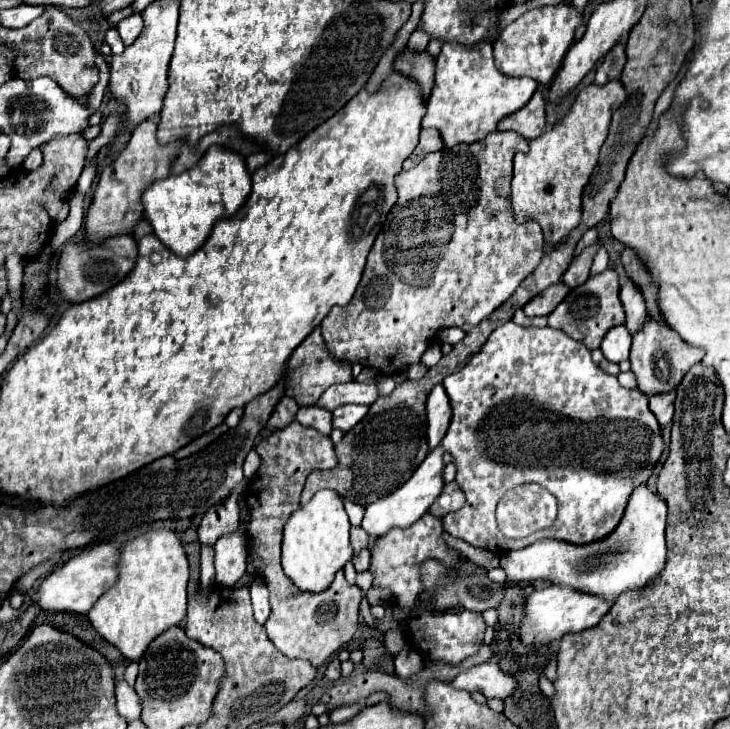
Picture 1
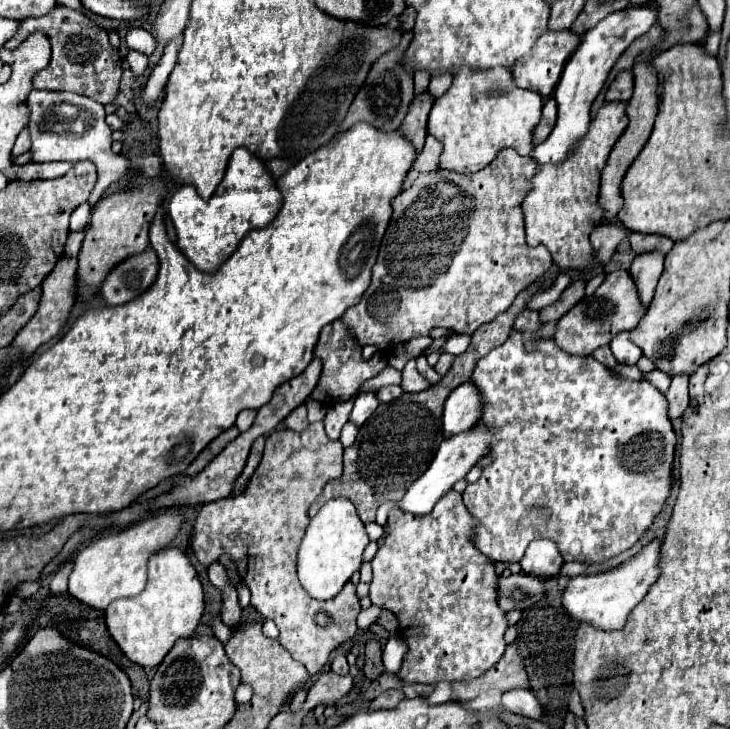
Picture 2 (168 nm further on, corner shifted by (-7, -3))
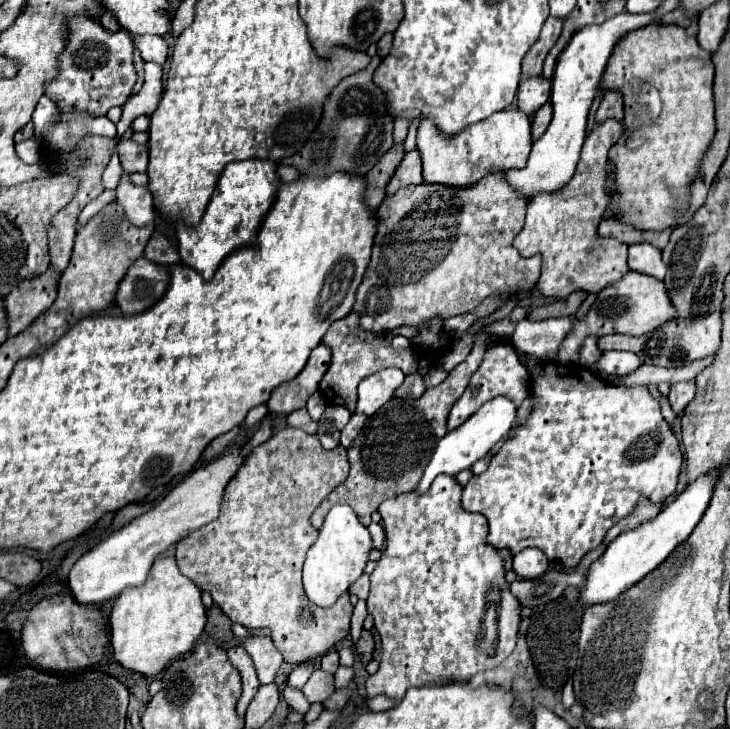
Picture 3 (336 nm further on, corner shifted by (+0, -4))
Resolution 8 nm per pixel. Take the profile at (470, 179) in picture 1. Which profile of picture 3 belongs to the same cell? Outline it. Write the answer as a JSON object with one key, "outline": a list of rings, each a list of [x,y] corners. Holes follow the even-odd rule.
{"outline":[[[503,172],[489,174],[471,188],[451,188],[439,184],[407,186],[385,198],[379,206],[379,224],[371,262],[365,272],[353,310],[361,316],[361,328],[371,332],[391,332],[399,326],[417,326],[429,318],[451,318],[473,310],[487,294],[509,290],[531,290],[539,280],[541,258],[521,258],[513,248],[515,236],[525,222],[527,202],[505,186]]]}

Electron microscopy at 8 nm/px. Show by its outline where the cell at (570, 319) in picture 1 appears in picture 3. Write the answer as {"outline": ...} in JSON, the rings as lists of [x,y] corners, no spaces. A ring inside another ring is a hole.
{"outline":[[[629,272],[621,282],[615,286],[607,286],[597,294],[597,300],[593,308],[589,310],[587,318],[583,322],[575,320],[575,326],[571,334],[563,340],[561,350],[559,350],[559,362],[563,366],[573,366],[577,364],[579,356],[579,346],[587,334],[595,336],[605,336],[605,334],[631,334],[631,336],[641,336],[645,332],[651,332],[671,320],[677,318],[677,310],[671,304],[671,298],[667,294],[667,288],[661,280],[643,276],[639,272]]]}

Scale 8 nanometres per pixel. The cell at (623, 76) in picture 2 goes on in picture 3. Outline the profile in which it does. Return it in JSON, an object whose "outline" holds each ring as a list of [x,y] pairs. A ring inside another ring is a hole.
{"outline":[[[605,92],[603,100],[601,100],[601,106],[597,110],[597,116],[595,116],[595,122],[601,124],[609,118],[615,118],[615,120],[623,120],[623,98],[619,92]]]}

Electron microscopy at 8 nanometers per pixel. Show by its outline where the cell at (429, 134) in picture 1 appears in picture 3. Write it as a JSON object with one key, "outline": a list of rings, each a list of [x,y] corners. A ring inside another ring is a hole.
{"outline":[[[413,150],[405,154],[403,162],[397,166],[391,182],[387,184],[387,196],[393,196],[399,188],[411,186],[411,184],[421,184],[421,162],[419,162],[419,152]]]}

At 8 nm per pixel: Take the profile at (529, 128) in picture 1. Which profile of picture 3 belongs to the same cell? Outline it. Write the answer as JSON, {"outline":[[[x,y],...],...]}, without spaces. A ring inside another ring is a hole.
{"outline":[[[547,102],[547,106],[543,106],[539,110],[539,114],[535,114],[535,118],[533,118],[533,124],[531,124],[531,136],[533,136],[533,140],[537,140],[547,130],[547,126],[551,122],[551,116],[553,116],[553,108]]]}

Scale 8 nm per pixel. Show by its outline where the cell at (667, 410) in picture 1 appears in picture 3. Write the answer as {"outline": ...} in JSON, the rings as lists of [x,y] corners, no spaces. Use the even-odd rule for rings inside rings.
{"outline":[[[689,380],[689,382],[675,382],[671,384],[671,392],[669,392],[669,404],[671,408],[679,414],[685,410],[685,406],[693,400],[695,396],[695,380]]]}

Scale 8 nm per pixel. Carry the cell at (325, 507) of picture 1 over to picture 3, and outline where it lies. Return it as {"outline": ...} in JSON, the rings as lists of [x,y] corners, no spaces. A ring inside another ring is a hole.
{"outline":[[[337,504],[329,510],[323,528],[319,530],[317,542],[311,546],[305,558],[303,566],[303,586],[307,598],[323,608],[329,608],[337,602],[341,594],[349,590],[349,586],[363,574],[367,562],[369,562],[369,552],[373,550],[371,534],[369,530],[359,522],[357,514],[345,506]]]}

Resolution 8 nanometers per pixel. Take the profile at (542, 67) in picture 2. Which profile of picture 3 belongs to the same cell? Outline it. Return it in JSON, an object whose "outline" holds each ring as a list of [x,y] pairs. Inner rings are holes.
{"outline":[[[543,76],[521,80],[517,94],[517,108],[529,118],[535,116],[535,112],[549,100],[549,88],[551,82],[545,80]]]}

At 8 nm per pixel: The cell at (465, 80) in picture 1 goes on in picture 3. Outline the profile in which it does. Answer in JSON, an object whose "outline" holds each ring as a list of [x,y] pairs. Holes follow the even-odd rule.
{"outline":[[[517,108],[501,110],[491,118],[469,126],[469,130],[453,140],[445,140],[433,128],[431,120],[423,120],[417,130],[417,150],[423,162],[423,182],[443,184],[453,188],[475,186],[479,178],[491,172],[507,172],[509,168],[523,168],[531,152],[531,120],[519,114]]]}

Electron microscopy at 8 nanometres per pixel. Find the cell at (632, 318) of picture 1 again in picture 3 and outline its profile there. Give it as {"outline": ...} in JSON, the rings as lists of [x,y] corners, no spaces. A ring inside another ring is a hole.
{"outline":[[[639,242],[628,247],[627,263],[631,270],[655,276],[659,280],[665,278],[665,264],[661,260],[661,250],[657,250],[649,242]]]}

